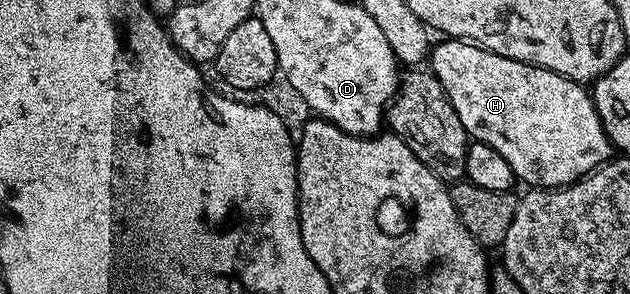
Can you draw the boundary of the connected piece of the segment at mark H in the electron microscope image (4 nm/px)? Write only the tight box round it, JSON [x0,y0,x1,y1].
[428,40,612,188]

